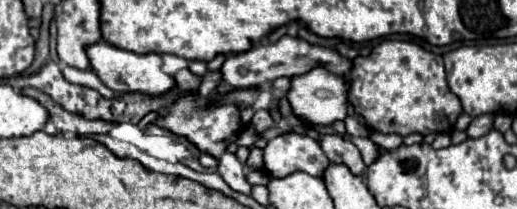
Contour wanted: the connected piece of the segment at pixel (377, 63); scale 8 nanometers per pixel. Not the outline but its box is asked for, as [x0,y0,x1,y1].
[345,39,461,133]

